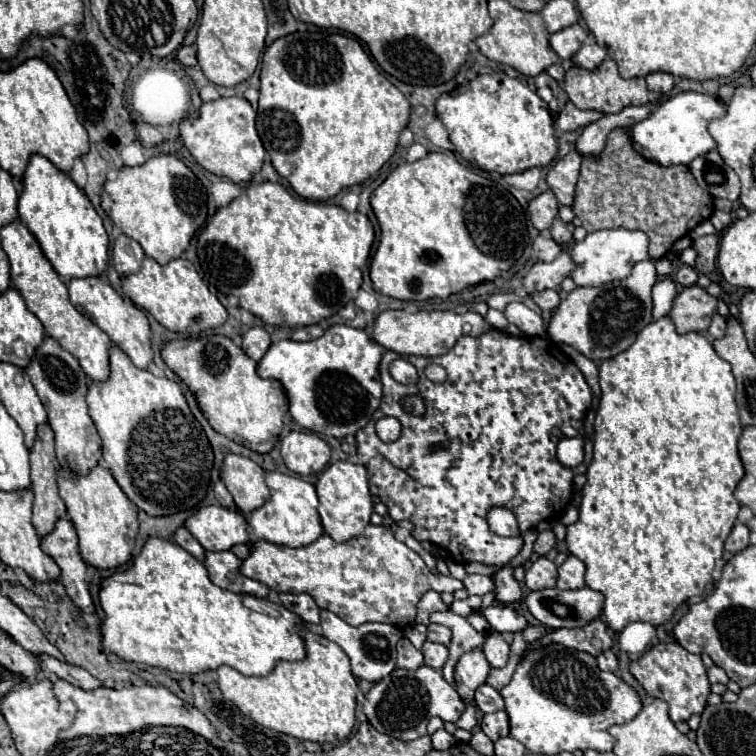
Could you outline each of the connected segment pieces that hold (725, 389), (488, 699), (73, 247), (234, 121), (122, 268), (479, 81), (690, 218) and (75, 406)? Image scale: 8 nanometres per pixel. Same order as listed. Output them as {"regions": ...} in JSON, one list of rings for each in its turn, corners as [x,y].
{"regions":[[[[662,317],[658,321],[652,321],[638,333],[636,341],[622,353],[614,355],[612,359],[604,361],[600,365],[600,389],[602,399],[594,421],[594,459],[588,465],[586,471],[586,485],[582,487],[582,503],[580,503],[580,517],[576,523],[566,527],[566,545],[572,555],[576,555],[580,561],[586,563],[586,585],[598,593],[604,595],[604,607],[602,615],[606,617],[606,623],[612,631],[620,633],[626,625],[634,621],[644,621],[654,627],[666,623],[672,619],[674,611],[688,601],[690,597],[696,597],[704,591],[706,585],[710,585],[712,569],[718,559],[722,559],[724,553],[724,541],[730,535],[736,515],[740,511],[740,503],[734,497],[734,491],[744,477],[744,467],[738,457],[738,439],[742,433],[742,425],[738,419],[738,409],[734,401],[734,377],[730,371],[730,363],[722,361],[716,351],[712,349],[712,343],[702,333],[686,333],[678,335],[674,331],[674,323],[670,317]]],[[[484,683],[476,689],[476,705],[482,713],[496,713],[496,711],[504,709],[504,699],[494,687]]],[[[34,153],[30,155],[28,167],[24,171],[22,179],[22,193],[18,199],[18,215],[20,219],[28,225],[28,229],[34,233],[38,239],[44,255],[48,261],[54,265],[56,273],[60,277],[74,279],[74,277],[90,277],[90,275],[100,275],[108,267],[108,233],[102,225],[102,217],[96,213],[92,207],[90,199],[84,195],[84,191],[72,181],[68,173],[62,173],[50,159]]],[[[220,97],[216,101],[202,103],[198,117],[192,121],[186,117],[180,121],[180,137],[192,157],[210,173],[226,177],[234,183],[250,181],[260,171],[266,157],[266,149],[254,127],[256,111],[244,97]]],[[[120,235],[114,239],[112,261],[114,261],[114,269],[120,275],[136,273],[142,265],[142,259],[144,259],[144,251],[138,241],[130,239],[128,235]]],[[[506,73],[478,75],[468,87],[444,93],[436,101],[436,113],[450,133],[454,151],[482,171],[508,175],[530,167],[546,167],[558,153],[554,121],[546,101],[522,80]]],[[[618,127],[608,133],[606,147],[598,157],[584,155],[572,211],[588,233],[600,229],[644,231],[650,239],[648,255],[656,261],[682,235],[688,235],[704,219],[710,219],[714,213],[714,197],[694,181],[688,167],[662,167],[640,157],[632,149],[628,129]]],[[[46,335],[42,345],[36,349],[36,355],[32,357],[30,365],[26,367],[26,373],[48,411],[50,417],[48,423],[56,437],[56,455],[60,465],[76,473],[88,473],[102,459],[102,447],[94,421],[88,415],[88,405],[86,405],[88,377],[82,371],[78,359],[66,349],[62,349],[62,345],[54,341],[54,337]]]]}

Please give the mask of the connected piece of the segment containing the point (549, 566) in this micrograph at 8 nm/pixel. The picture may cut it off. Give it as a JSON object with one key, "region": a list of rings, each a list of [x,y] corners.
{"region":[[[538,557],[526,571],[526,587],[530,591],[538,591],[538,589],[546,589],[546,587],[556,587],[556,565],[546,559],[546,557]]]}

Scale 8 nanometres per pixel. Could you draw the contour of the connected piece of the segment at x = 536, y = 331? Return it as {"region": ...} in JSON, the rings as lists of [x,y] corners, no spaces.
{"region":[[[510,303],[506,307],[506,319],[516,325],[524,335],[536,335],[536,337],[544,337],[546,329],[544,329],[544,321],[538,313],[534,313],[532,309],[528,309],[524,303]]]}

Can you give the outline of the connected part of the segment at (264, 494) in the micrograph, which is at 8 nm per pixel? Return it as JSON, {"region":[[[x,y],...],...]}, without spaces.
{"region":[[[226,455],[220,479],[242,513],[250,513],[270,499],[270,491],[264,483],[264,469],[248,457]]]}

